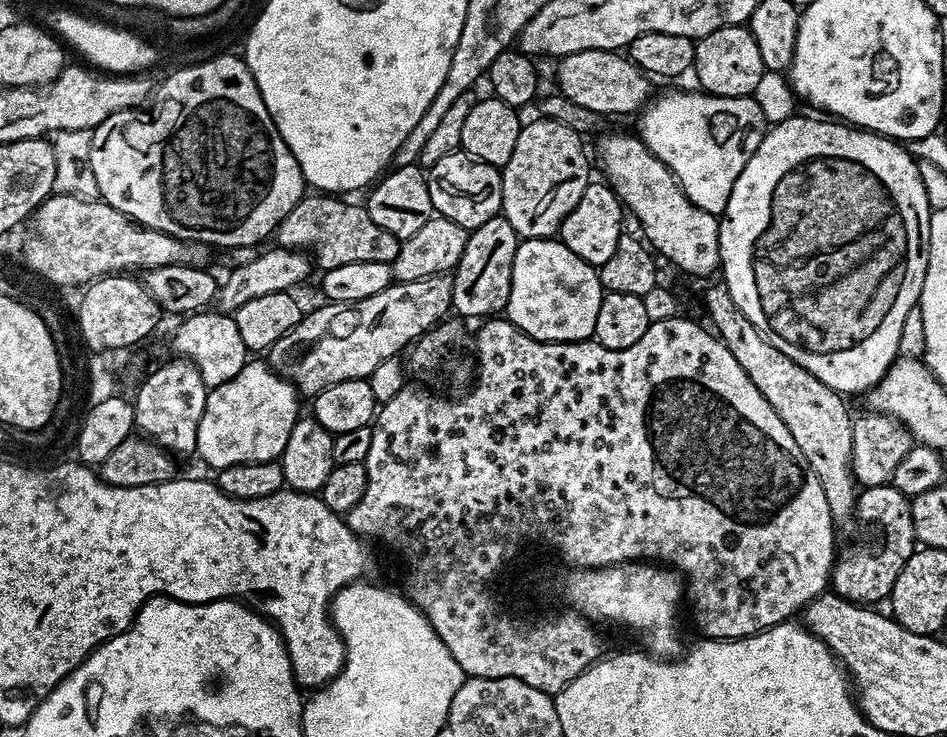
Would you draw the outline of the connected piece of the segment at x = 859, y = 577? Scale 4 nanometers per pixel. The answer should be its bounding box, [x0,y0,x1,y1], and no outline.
[831,482,916,606]

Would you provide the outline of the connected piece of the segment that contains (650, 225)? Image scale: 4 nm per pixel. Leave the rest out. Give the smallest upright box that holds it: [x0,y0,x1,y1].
[596,132,720,276]

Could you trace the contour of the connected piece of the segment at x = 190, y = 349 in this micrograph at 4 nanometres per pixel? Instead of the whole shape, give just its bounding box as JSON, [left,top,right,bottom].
[172,310,250,389]

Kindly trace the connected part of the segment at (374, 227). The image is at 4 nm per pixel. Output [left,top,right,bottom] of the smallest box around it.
[275,194,402,270]

